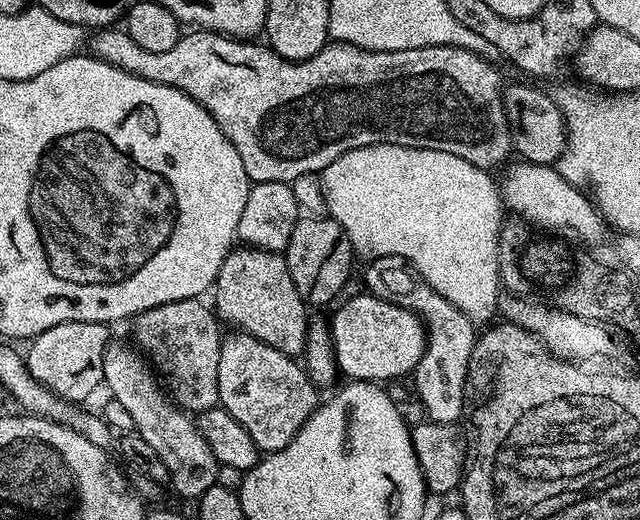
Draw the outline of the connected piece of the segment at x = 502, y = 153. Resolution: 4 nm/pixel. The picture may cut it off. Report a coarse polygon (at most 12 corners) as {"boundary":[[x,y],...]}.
{"boundary":[[199,28],[90,53],[178,88],[253,183],[383,142],[485,172],[506,82],[453,46],[288,62]]}

